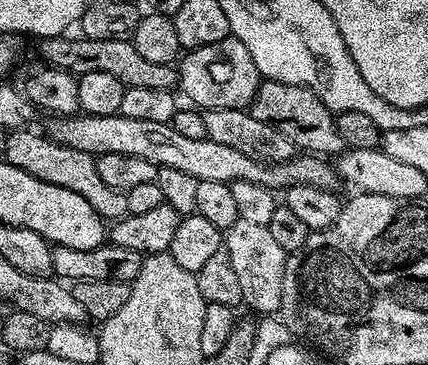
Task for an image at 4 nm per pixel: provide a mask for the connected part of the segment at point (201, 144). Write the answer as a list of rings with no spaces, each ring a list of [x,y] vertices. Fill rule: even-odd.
[[[77,113],[60,117],[50,130],[51,138],[70,149],[82,149],[94,156],[106,153],[126,153],[126,157],[142,157],[142,161],[150,161],[157,167],[182,169],[182,173],[190,173],[200,181],[222,181],[232,184],[242,179],[254,181],[254,185],[262,185],[273,189],[287,189],[294,185],[314,185],[318,189],[333,190],[338,183],[336,168],[327,158],[317,157],[311,153],[300,153],[284,163],[259,163],[246,153],[238,153],[238,149],[230,149],[230,145],[218,145],[218,141],[206,138],[193,141],[178,133],[171,123],[162,121],[141,121],[125,115],[110,117],[94,117]]]

